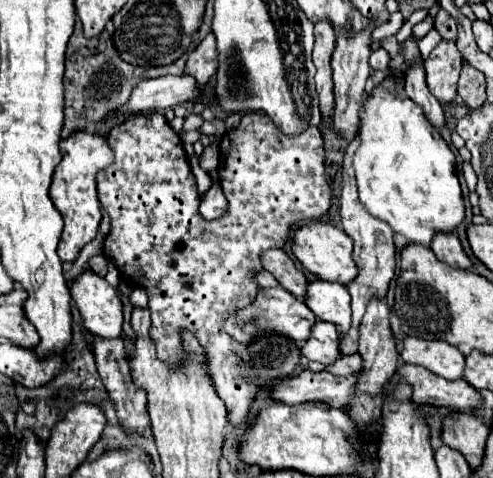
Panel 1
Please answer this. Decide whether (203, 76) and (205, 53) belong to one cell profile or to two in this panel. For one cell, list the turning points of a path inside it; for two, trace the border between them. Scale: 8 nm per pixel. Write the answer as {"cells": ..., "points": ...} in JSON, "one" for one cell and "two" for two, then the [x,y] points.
{"cells":"one","points":[[201,63]]}

